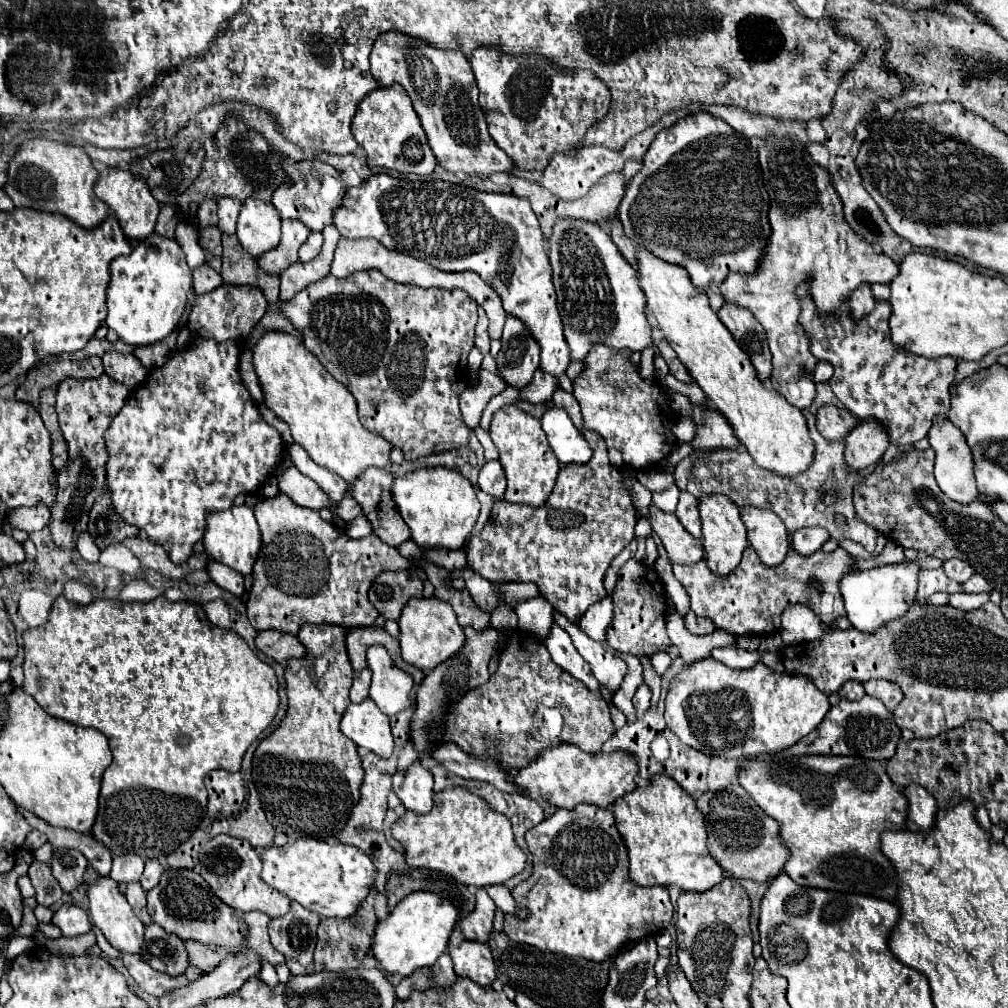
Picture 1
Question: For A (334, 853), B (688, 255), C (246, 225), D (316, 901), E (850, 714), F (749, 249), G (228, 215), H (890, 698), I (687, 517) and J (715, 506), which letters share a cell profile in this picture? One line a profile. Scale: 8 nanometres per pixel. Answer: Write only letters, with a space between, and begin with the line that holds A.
A D
B F
C
E
G
H
I
J

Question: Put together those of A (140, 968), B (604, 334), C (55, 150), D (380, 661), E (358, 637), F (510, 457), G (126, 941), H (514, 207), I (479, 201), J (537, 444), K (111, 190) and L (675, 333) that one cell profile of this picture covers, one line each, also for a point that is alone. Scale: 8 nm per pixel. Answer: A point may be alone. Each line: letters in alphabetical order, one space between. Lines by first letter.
A
B
C
D
E
F J
G
H I
K
L

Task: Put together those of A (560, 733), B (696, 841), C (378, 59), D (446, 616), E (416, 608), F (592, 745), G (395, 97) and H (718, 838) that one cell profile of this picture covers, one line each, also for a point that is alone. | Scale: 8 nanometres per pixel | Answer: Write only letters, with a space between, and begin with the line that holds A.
A F
B
C
D E
G
H

